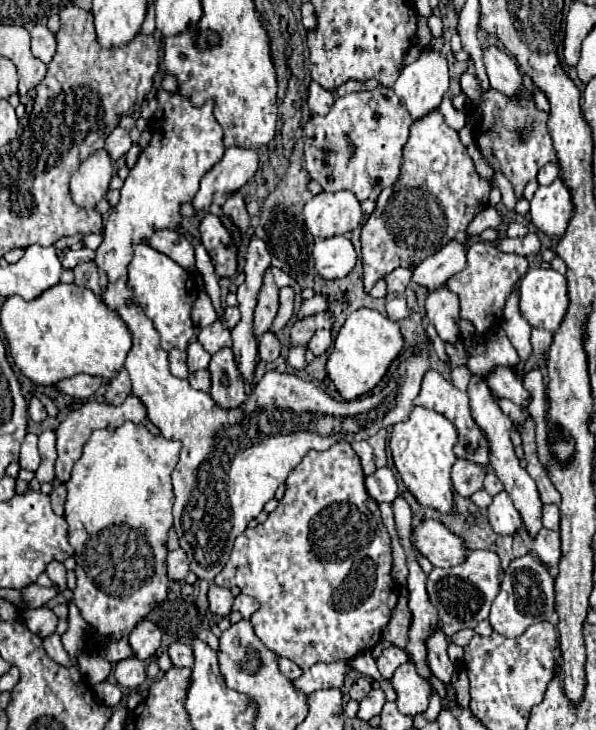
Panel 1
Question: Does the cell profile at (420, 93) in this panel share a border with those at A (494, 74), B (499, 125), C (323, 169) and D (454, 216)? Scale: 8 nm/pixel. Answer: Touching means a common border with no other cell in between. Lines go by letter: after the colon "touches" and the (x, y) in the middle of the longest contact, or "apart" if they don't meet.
A: apart
B: apart
C: touches (403, 105)
D: touches (426, 115)

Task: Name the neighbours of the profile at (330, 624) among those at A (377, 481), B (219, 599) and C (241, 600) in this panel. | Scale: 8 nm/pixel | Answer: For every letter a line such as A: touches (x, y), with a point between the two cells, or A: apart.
A: touches (367, 492)
B: touches (220, 585)
C: touches (255, 599)

